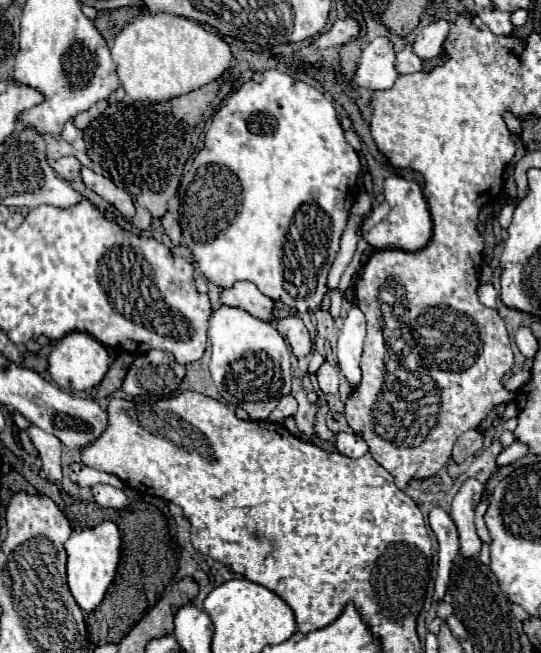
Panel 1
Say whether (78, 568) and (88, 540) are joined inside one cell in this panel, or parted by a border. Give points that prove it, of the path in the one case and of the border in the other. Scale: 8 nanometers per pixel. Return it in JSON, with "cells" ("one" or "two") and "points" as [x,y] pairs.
{"cells":"one","points":[[76,564]]}

